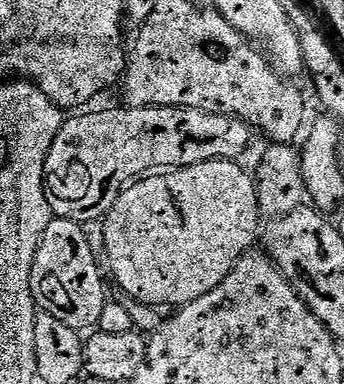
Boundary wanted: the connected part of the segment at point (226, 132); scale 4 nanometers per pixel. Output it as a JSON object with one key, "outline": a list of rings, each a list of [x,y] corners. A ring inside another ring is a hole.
{"outline":[[[133,106],[122,108],[123,110],[99,110],[96,114],[83,114],[80,118],[68,117],[63,126],[56,132],[56,138],[52,140],[50,152],[44,160],[43,178],[43,199],[50,212],[56,218],[73,218],[83,220],[90,210],[95,210],[99,205],[104,205],[103,197],[107,194],[107,189],[114,182],[126,183],[128,180],[138,179],[140,176],[150,175],[152,172],[166,172],[181,166],[192,166],[193,164],[205,164],[206,162],[218,162],[220,160],[239,160],[239,157],[247,150],[247,145],[251,142],[252,127],[244,125],[243,122],[233,118],[226,118],[223,114],[206,114],[203,110],[181,110],[177,106]]]}

